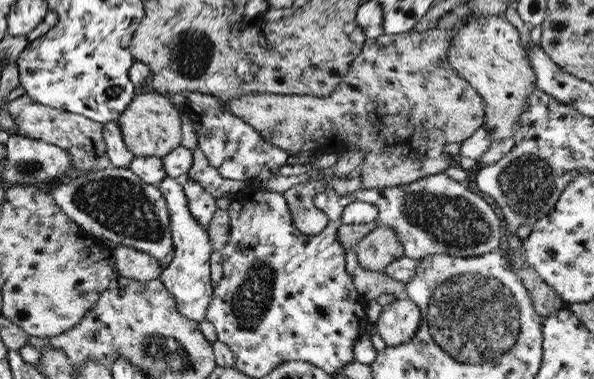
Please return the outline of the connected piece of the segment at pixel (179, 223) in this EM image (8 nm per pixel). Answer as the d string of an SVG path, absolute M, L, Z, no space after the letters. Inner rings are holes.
M165 176L157 187L166 203L173 242L172 260L162 267L159 279L174 299L176 310L188 320L202 322L205 320L205 312L210 304L213 291L208 277L208 256L212 251L211 242L205 228L200 227L188 211L181 179Z

